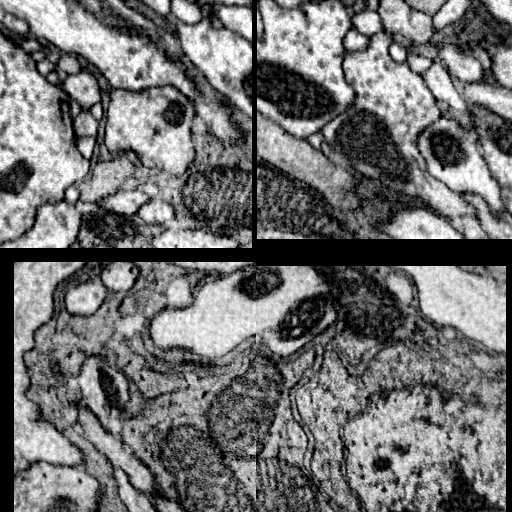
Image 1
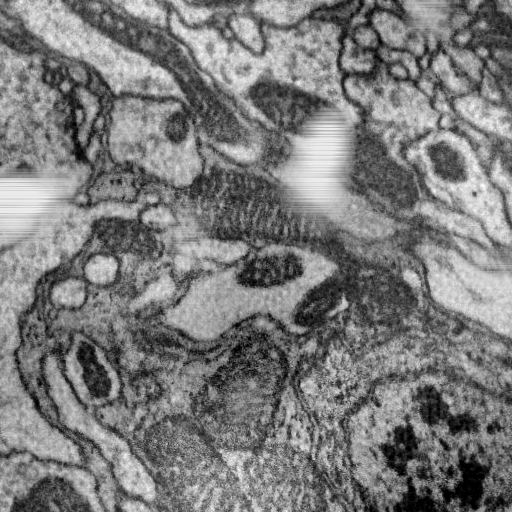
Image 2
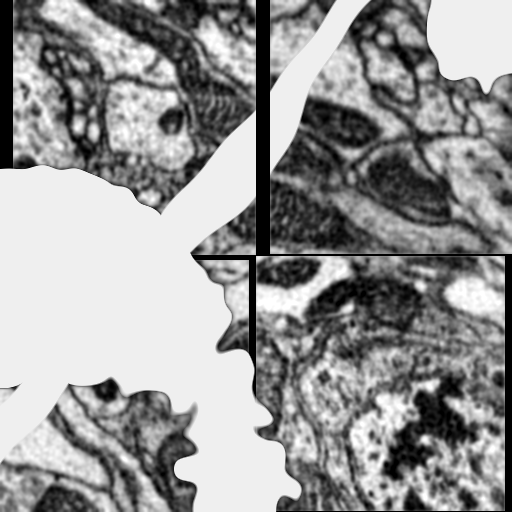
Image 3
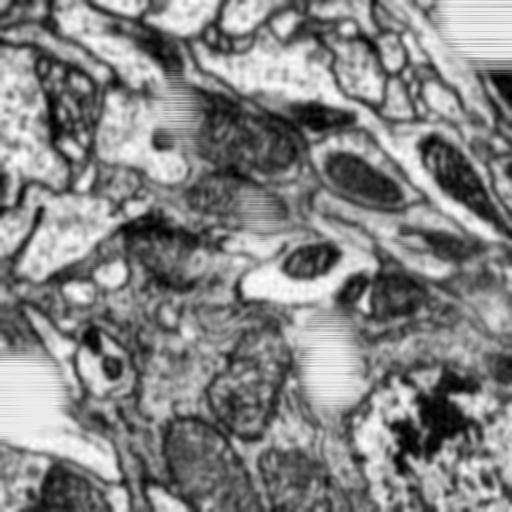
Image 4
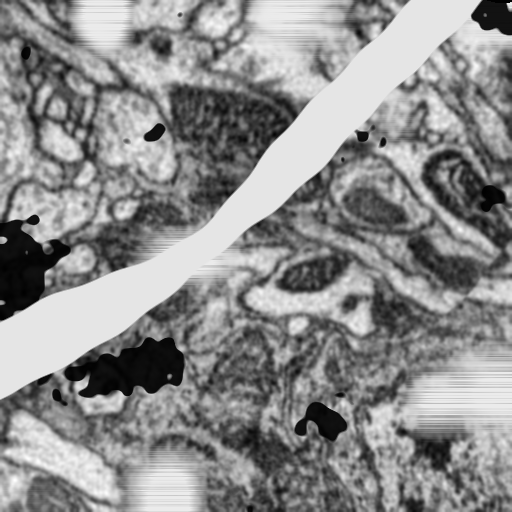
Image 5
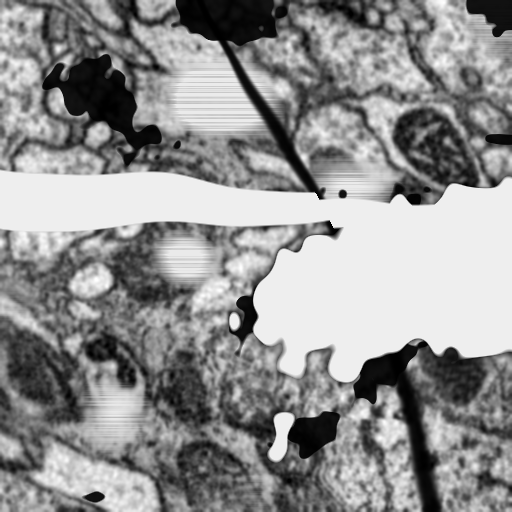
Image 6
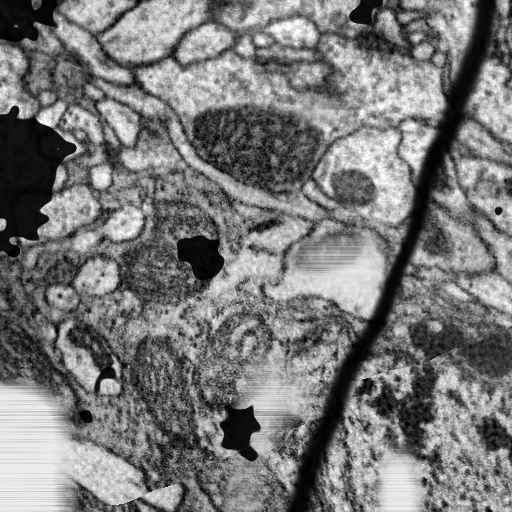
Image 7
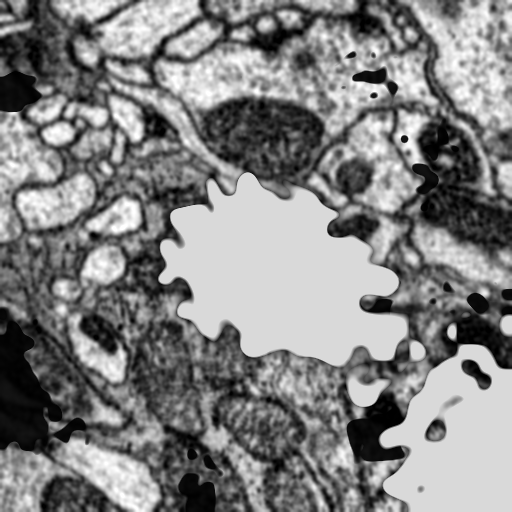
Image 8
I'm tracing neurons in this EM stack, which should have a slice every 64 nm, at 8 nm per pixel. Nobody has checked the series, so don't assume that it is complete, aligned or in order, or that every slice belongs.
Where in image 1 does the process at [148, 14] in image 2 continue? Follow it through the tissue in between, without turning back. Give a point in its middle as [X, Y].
[157, 0]

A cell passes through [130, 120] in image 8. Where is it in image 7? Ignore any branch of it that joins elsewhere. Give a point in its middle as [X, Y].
[126, 123]

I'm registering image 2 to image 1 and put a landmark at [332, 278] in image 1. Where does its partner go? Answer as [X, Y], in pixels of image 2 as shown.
[338, 268]

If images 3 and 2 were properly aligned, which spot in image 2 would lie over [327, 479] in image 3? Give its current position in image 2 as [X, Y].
[317, 468]

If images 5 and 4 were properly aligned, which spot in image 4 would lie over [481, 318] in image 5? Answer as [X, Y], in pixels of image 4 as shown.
[465, 305]

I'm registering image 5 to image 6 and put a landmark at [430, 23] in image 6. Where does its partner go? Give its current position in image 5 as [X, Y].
[457, 68]

